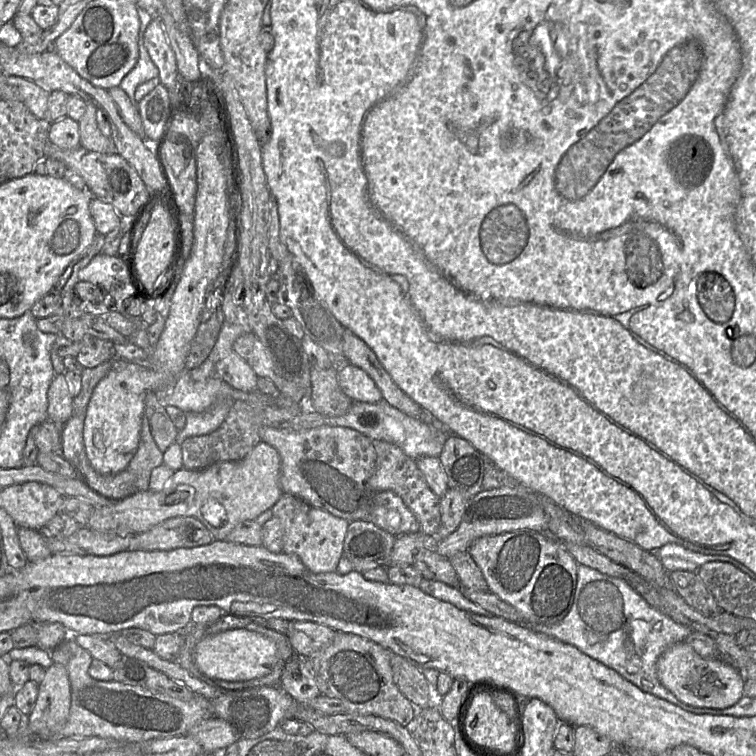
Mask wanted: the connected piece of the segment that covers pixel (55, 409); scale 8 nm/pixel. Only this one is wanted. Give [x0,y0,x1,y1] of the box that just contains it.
[47,374,73,426]

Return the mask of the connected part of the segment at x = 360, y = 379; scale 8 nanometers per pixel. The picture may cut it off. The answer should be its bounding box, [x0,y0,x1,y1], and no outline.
[337,364,382,403]

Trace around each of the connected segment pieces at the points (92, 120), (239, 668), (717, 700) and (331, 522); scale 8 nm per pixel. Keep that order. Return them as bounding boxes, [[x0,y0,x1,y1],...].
[[78,102,116,154],[194,629,279,681],[657,642,745,709],[271,493,350,573]]

